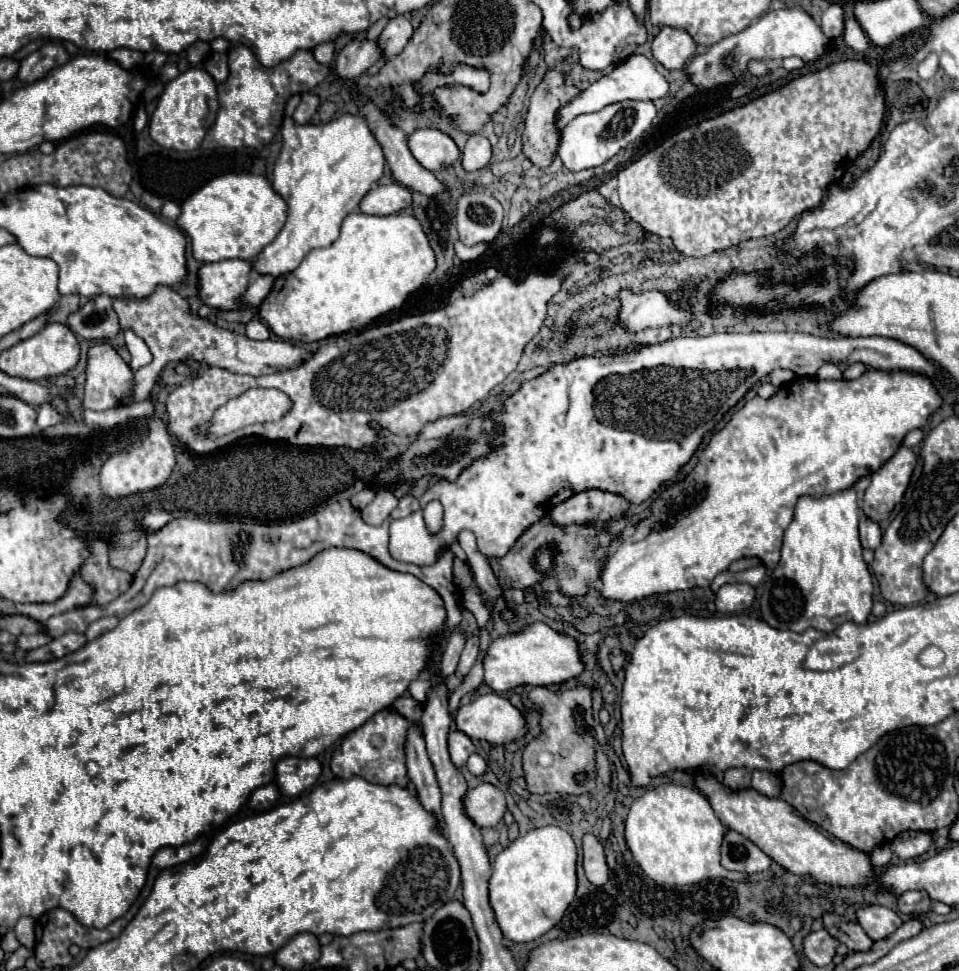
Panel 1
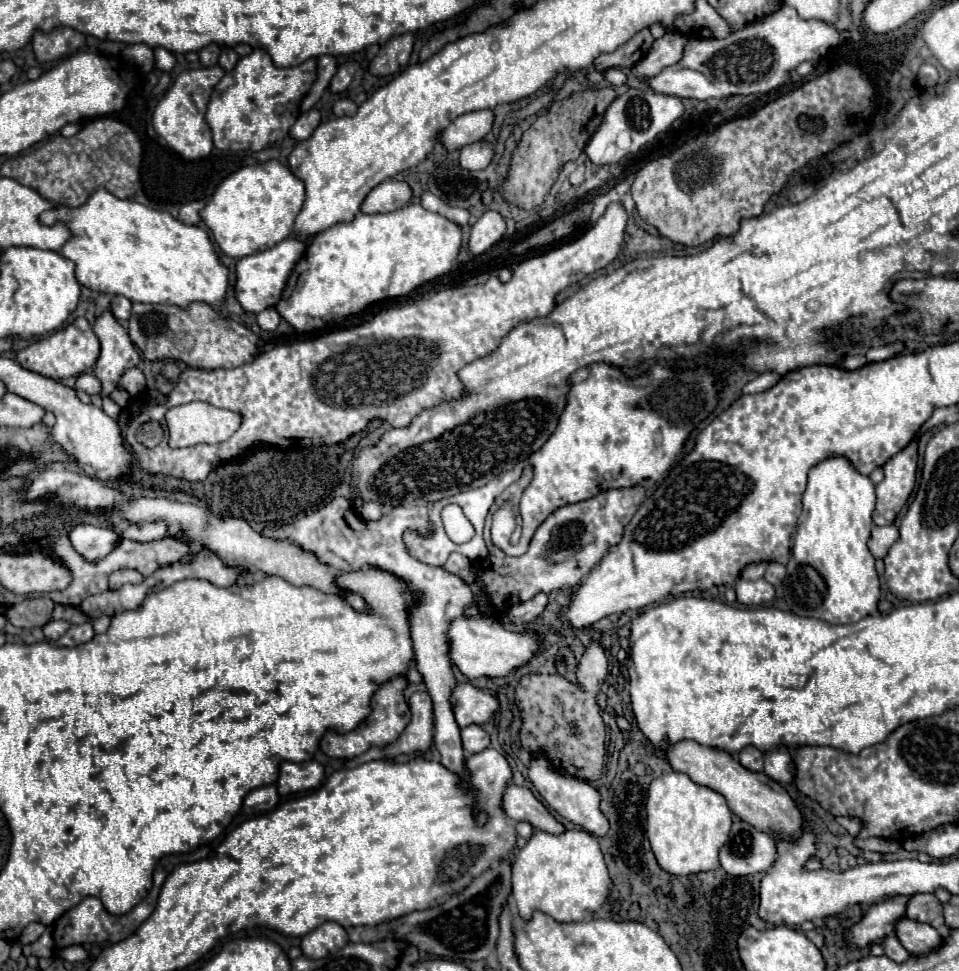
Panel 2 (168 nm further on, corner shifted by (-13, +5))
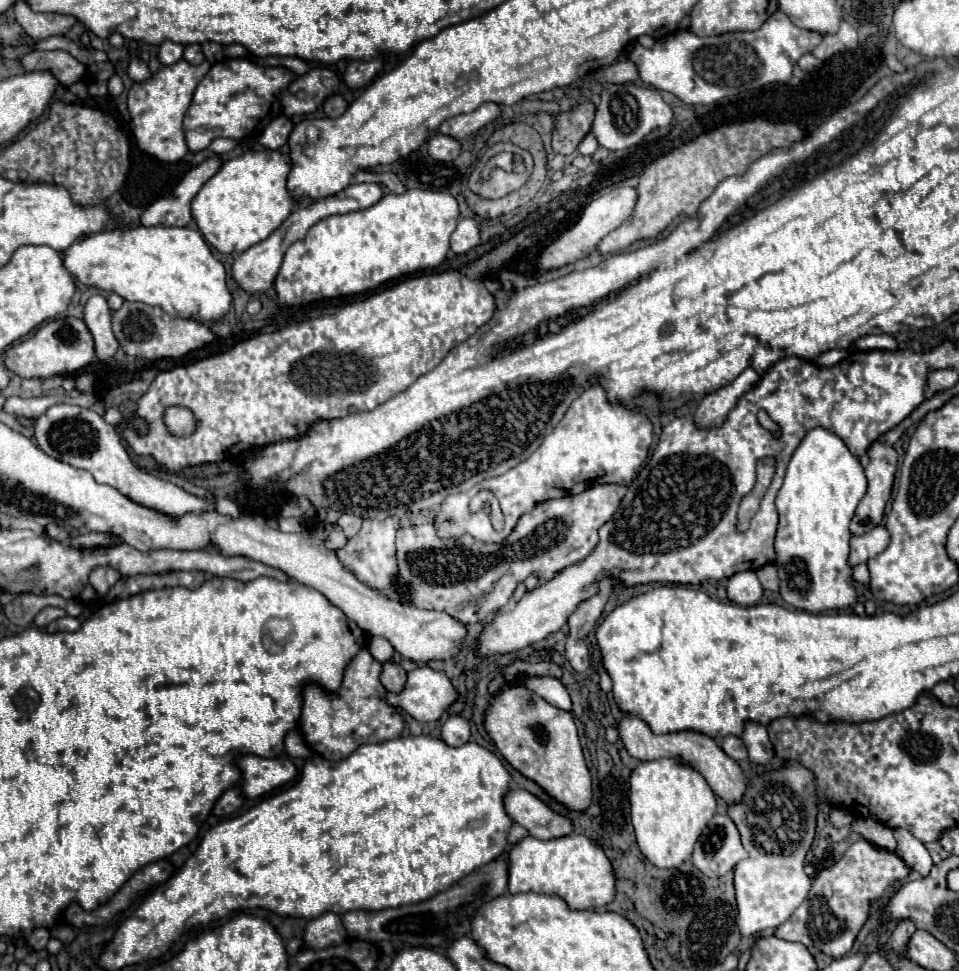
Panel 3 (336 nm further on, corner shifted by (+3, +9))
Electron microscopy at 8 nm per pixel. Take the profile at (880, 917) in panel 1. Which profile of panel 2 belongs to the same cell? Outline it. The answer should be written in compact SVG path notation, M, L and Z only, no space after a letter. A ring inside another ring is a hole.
M908 916L894 922L894 932L896 932L900 944L912 954L930 952L932 948L938 948L942 942L942 936L938 934L936 928L932 928L930 924L924 924L924 922L910 920Z

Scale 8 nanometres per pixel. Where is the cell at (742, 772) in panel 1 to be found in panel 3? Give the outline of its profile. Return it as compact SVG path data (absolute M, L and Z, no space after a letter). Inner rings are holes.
M732 734L724 738L722 750L724 750L730 758L734 758L734 760L746 760L746 758L748 758L748 752L746 752L746 748L744 748L744 742L742 742L738 736L732 736Z

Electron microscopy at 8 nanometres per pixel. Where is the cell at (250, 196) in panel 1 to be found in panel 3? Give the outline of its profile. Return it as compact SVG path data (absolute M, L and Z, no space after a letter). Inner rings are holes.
M250 142L244 144L244 154L224 162L218 174L210 178L192 200L192 214L206 242L218 252L242 254L268 238L300 204L286 188L290 168L292 162L288 154L256 148Z

